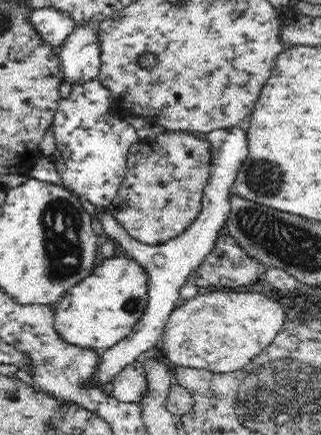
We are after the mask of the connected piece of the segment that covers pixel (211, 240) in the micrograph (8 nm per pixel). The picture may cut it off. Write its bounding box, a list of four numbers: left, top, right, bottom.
[97,123,248,385]

